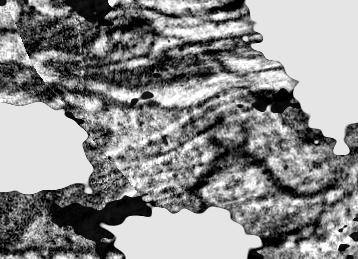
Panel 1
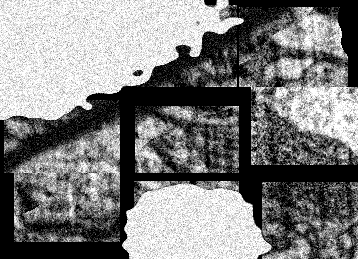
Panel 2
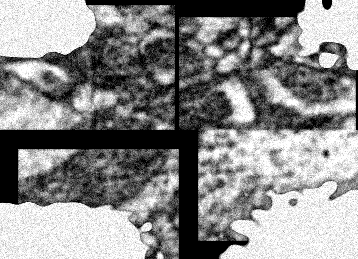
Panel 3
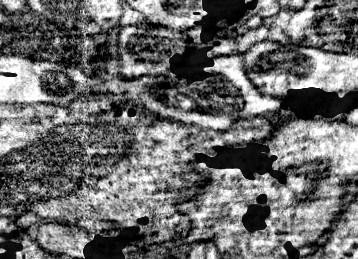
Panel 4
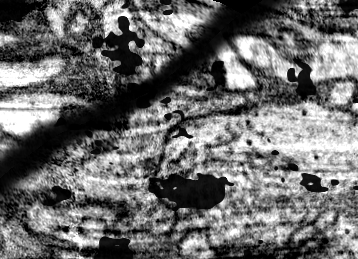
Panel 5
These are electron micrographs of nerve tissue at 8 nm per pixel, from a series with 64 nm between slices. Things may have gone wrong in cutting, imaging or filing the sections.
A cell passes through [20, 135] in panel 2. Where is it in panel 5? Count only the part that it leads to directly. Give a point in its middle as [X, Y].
[342, 95]

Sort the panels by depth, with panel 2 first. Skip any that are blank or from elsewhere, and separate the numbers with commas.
2, 3, 5, 4, 1

